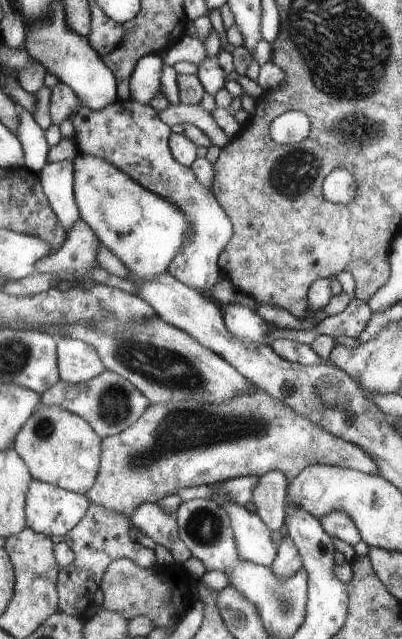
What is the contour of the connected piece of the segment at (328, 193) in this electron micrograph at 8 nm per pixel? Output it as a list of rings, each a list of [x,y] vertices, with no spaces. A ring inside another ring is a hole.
[[[341,168],[331,171],[321,186],[323,198],[332,204],[349,203],[355,198],[357,190],[354,175],[349,170]]]

